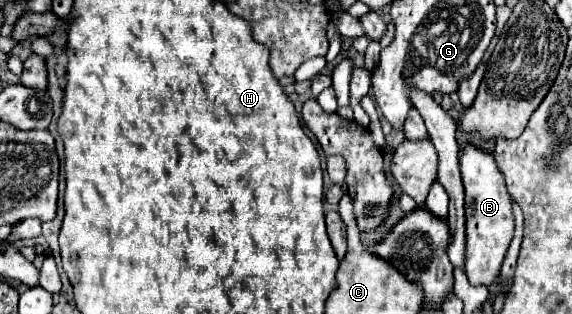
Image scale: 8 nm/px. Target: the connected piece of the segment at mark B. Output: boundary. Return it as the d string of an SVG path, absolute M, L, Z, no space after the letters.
M465 144L461 150L461 176L465 186L465 218L467 218L467 262L465 272L473 286L491 286L497 276L509 242L513 238L511 196L505 188L505 178L491 152Z

